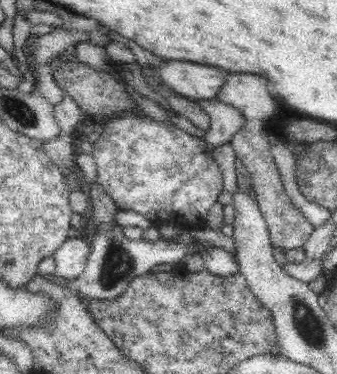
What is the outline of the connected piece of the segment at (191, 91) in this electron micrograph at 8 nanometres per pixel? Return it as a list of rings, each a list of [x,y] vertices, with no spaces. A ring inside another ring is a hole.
[[[166,62],[157,71],[159,78],[172,91],[193,100],[216,99],[226,78],[218,68],[198,66],[192,62]]]

